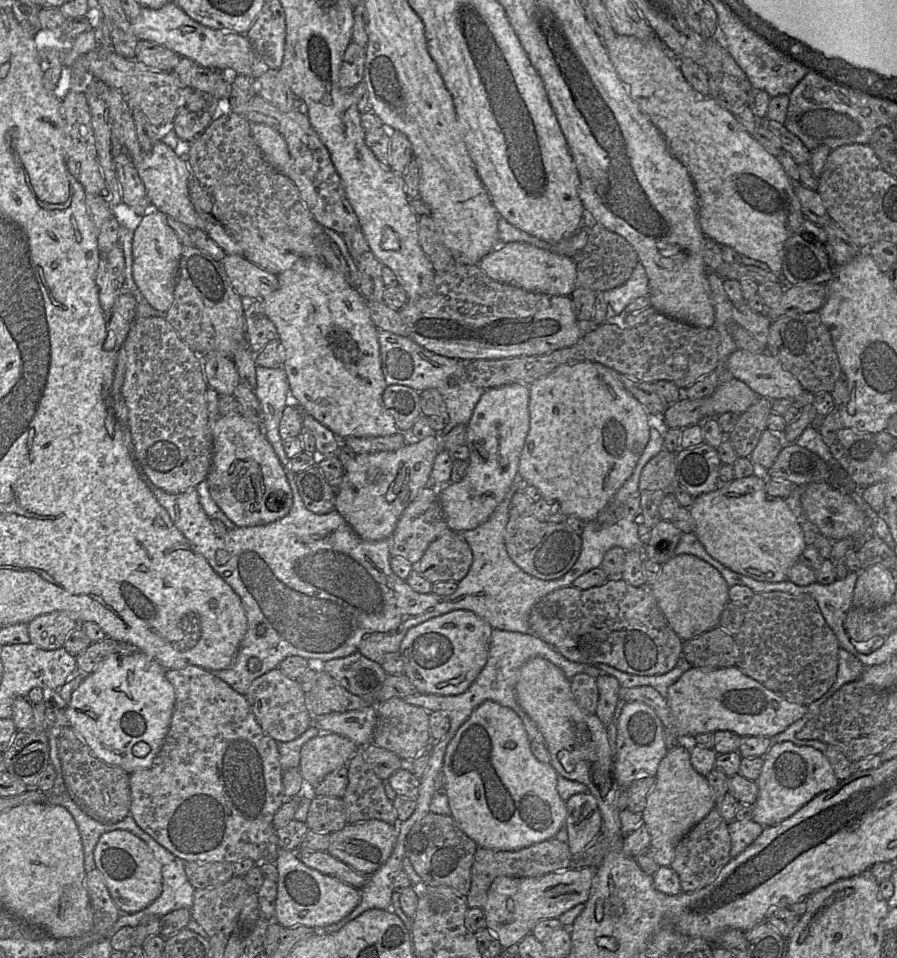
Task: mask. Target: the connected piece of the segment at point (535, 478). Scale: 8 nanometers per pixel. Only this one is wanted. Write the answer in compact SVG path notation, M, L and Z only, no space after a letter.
M581 361L572 364L562 364L548 375L537 379L529 386L529 431L519 459L518 478L522 479L525 484L534 486L539 491L541 498L548 503L558 505L558 509L565 516L575 516L584 522L596 518L602 508L612 499L619 488L631 476L649 441L649 413L638 400L626 391L617 378L616 373L615 370L607 368L599 363Z

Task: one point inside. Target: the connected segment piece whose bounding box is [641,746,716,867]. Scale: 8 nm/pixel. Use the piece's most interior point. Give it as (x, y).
(680, 798)

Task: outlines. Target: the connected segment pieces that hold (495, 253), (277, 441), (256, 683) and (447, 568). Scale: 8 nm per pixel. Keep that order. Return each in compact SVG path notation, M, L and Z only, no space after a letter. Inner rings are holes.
M527 243L500 244L483 257L478 266L492 280L526 291L547 295L570 296L574 290L576 277L574 259Z
M256 365L257 396L263 411L263 432L278 456L290 486L296 485L296 472L290 468L289 457L283 448L283 439L279 433L279 426L284 408L291 403L291 391L286 371L283 367L266 368Z
M274 668L253 680L244 695L263 729L276 742L289 742L302 735L312 725L312 715L306 704L305 693L295 679Z
M447 529L426 549L415 570L431 583L459 582L472 565L472 551L459 532Z

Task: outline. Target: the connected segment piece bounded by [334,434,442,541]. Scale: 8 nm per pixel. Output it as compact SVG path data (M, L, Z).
M435 434L395 451L356 454L336 489L334 509L361 538L368 541L390 538L404 510L430 484L433 463L441 451L440 434Z

